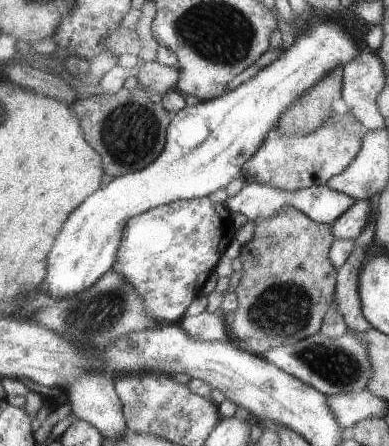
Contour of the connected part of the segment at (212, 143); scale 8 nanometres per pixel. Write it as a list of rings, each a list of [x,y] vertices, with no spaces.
[[[331,20],[317,22],[300,33],[290,48],[284,50],[277,59],[243,82],[241,86],[215,99],[187,105],[174,115],[168,126],[168,143],[155,162],[143,170],[114,178],[108,185],[89,196],[69,216],[68,222],[64,224],[49,253],[48,275],[43,282],[49,290],[49,296],[54,301],[77,296],[93,288],[111,268],[114,268],[124,239],[124,230],[128,227],[128,220],[159,205],[181,199],[203,198],[219,189],[226,190],[237,176],[243,174],[245,164],[265,144],[269,132],[278,126],[287,108],[291,108],[297,100],[301,100],[301,96],[305,96],[309,88],[316,87],[325,76],[329,76],[329,72],[346,67],[361,53],[355,40],[342,25]]]

